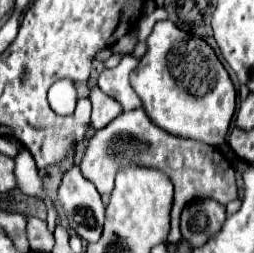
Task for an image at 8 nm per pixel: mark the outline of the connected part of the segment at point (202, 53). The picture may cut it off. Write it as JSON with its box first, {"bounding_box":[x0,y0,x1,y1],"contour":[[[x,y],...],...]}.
{"bounding_box":[131,21,235,147],"contour":[[[171,21],[155,25],[147,47],[145,57],[131,75],[131,85],[147,117],[177,137],[199,139],[213,147],[223,145],[235,113],[235,89],[213,49],[201,37],[195,41],[195,35],[181,31]]]}

